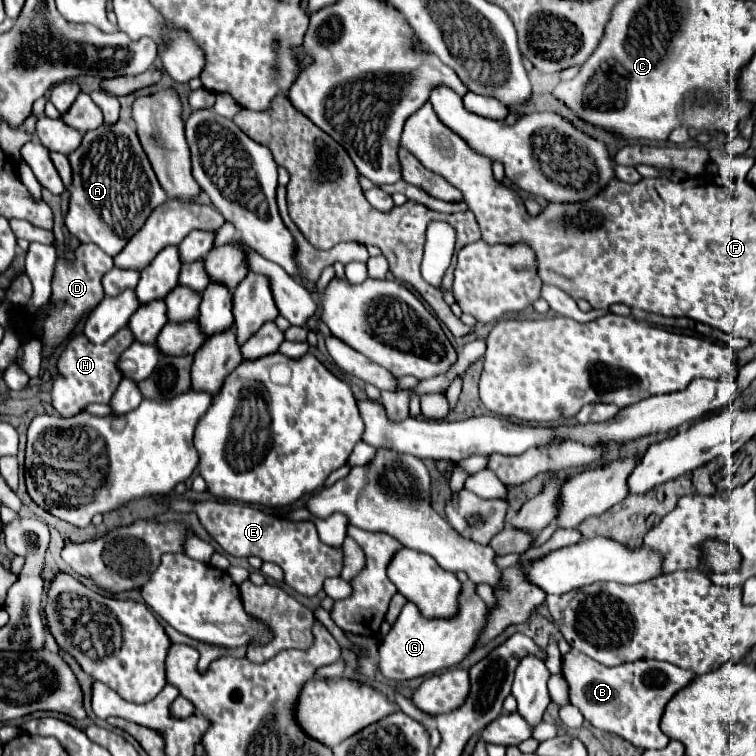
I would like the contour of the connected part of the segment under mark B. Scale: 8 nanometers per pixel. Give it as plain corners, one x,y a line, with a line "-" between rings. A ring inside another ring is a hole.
578,650
562,656
562,674
570,686
570,704
578,706
584,718
606,732
614,732
638,748
664,748
670,738
660,730
660,718
670,698
694,680
694,672
670,662
636,660
620,666
604,666

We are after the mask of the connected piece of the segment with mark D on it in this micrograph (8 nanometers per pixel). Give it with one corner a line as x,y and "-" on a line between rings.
80,244
76,248
76,260
74,264
66,262
66,260
58,260
56,264
56,272
54,272
54,280
52,280
52,302
56,302
56,306
50,310
50,316
42,322
44,326
44,334
42,334
42,344
44,344
44,350
48,354
52,354
52,350
62,342
66,340
66,336
74,330
76,322
80,320
80,316
84,312
90,312
102,298
104,298
104,292
102,292
102,276
114,268
114,260
100,252
98,246
92,246
92,244

